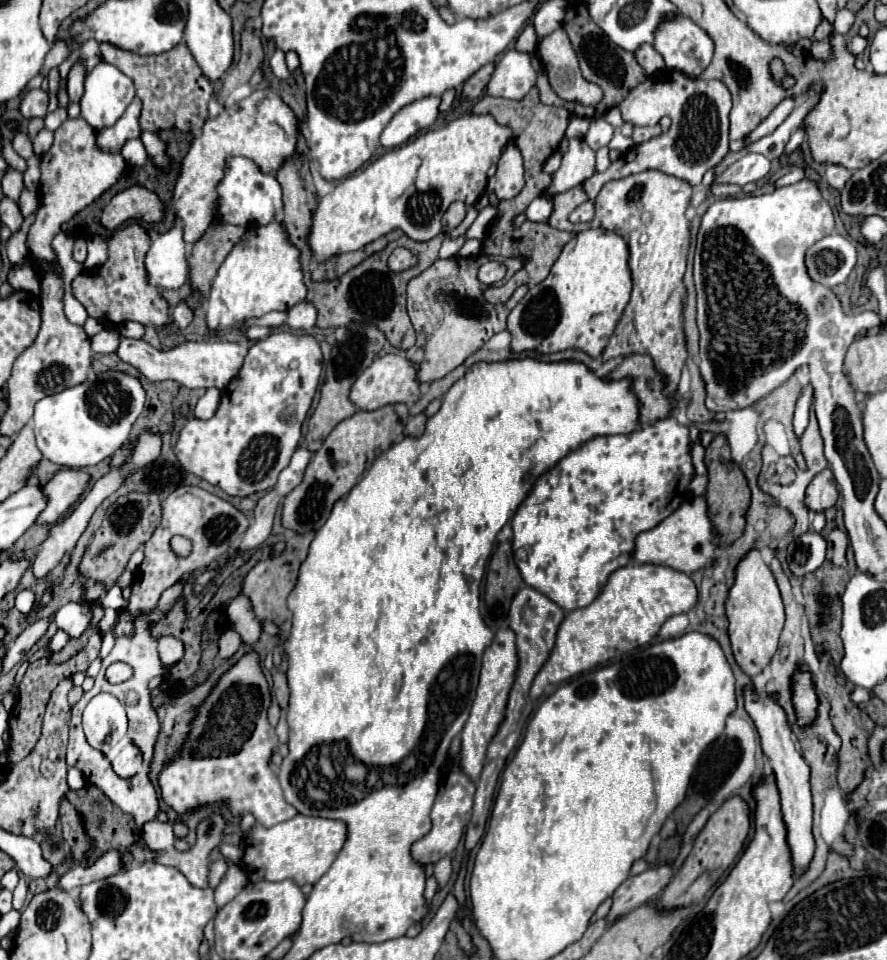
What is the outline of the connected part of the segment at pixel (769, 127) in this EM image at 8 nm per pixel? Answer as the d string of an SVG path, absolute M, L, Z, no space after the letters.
M792 98L782 100L782 102L772 110L772 114L770 114L764 122L760 122L760 124L750 132L750 136L746 136L744 142L746 142L746 144L752 144L754 138L758 140L758 138L762 138L762 136L772 134L772 132L788 118L788 114L792 112L792 108L794 108L794 100L792 100Z

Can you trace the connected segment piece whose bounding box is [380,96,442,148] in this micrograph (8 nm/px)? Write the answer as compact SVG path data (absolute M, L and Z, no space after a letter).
M440 96L420 98L394 114L380 136L380 144L386 148L394 148L410 140L418 130L424 130L434 124L440 114Z

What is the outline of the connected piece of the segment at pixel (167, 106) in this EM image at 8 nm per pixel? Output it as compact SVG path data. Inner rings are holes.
M180 42L170 52L154 56L136 56L120 48L112 48L112 44L100 44L100 50L104 52L104 62L116 66L120 72L132 78L136 86L136 96L142 100L142 130L160 132L168 128L178 128L182 132L192 132L196 128L196 134L200 134L200 128L208 118L208 100L212 96L212 84L196 64L186 44Z

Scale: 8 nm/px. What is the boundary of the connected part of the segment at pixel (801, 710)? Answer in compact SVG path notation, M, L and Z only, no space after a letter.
M796 672L794 676L794 694L792 694L792 702L798 714L798 724L810 724L816 716L816 706L818 706L818 698L816 692L812 688L812 680L808 672Z

